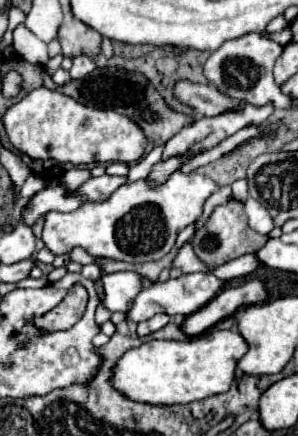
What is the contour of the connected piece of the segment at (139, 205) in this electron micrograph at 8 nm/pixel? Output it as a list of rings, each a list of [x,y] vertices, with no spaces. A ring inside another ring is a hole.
[[[173,173],[159,189],[151,189],[145,181],[121,185],[107,201],[87,201],[69,213],[47,213],[43,217],[43,243],[53,255],[69,253],[75,247],[85,249],[91,257],[107,257],[125,263],[157,261],[171,251],[179,231],[195,223],[201,215],[205,199],[219,185],[199,173]]]

